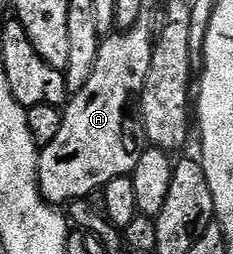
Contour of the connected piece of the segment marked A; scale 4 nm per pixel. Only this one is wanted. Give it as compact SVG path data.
M144 19L132 29L113 32L101 40L90 79L63 106L61 127L54 141L39 150L36 177L49 206L64 207L70 201L91 198L95 189L103 190L110 179L129 176L136 168L138 153L128 146L124 112L128 100L140 94L146 83L153 44L154 29Z

